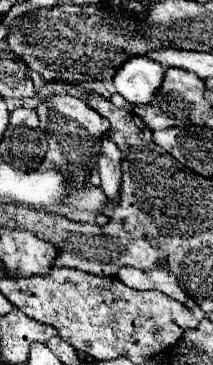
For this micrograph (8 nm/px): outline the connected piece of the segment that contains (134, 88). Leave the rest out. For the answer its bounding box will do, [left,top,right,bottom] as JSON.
[114,56,164,104]

